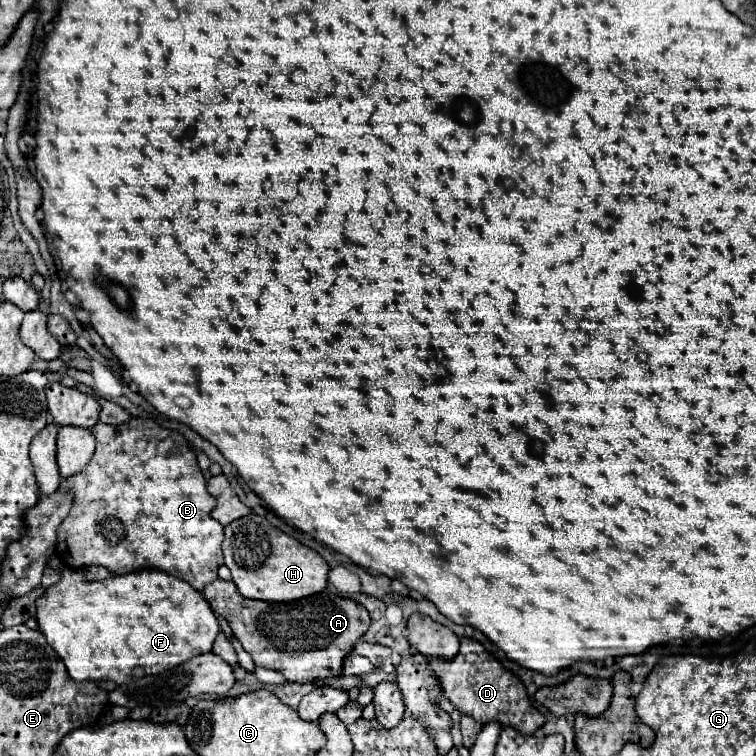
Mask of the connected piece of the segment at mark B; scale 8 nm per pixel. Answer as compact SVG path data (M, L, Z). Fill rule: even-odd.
M130 419L128 423L122 423L122 425L104 425L104 423L96 423L96 427L92 429L94 437L96 437L96 451L94 451L94 457L90 459L90 463L76 475L72 477L66 477L62 481L62 489L70 489L72 495L74 495L74 503L72 503L72 509L68 513L68 517L62 521L60 529L58 529L58 545L56 545L56 555L72 569L82 569L82 567L90 567L90 565L102 565L106 567L108 571L112 571L114 575L126 575L130 571L136 571L136 569L142 569L142 567L154 567L154 569L160 569L160 571L166 571L170 575L176 575L184 581L188 581L194 589L202 591L206 583L210 581L216 581L218 579L218 567L224 565L224 557L222 557L222 539L224 539L224 527L212 519L212 509L216 507L216 499L212 499L206 491L206 481L202 477L202 471L196 463L196 455L194 451L188 447L188 441L184 439L184 435L176 433L176 431L168 431L168 429L162 429L156 421L152 419Z

